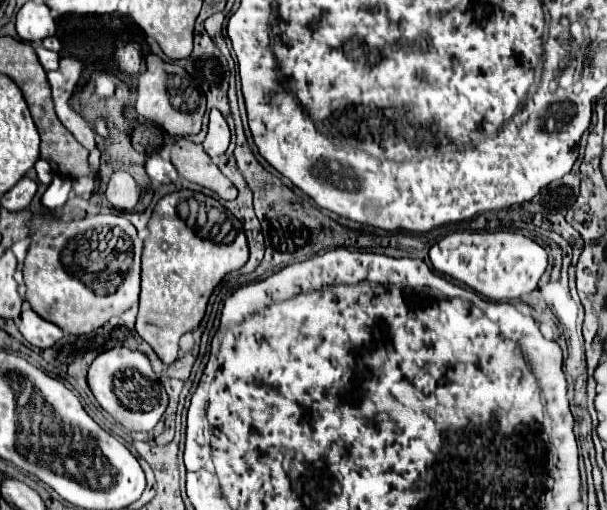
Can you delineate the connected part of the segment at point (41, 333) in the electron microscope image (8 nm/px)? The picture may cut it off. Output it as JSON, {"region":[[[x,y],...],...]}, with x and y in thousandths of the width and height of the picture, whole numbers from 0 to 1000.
{"region":[[[53,604],[36,608],[26,639],[30,639],[33,655],[53,678],[63,678],[63,682],[82,682],[102,663],[102,647],[92,635],[66,624]]]}

